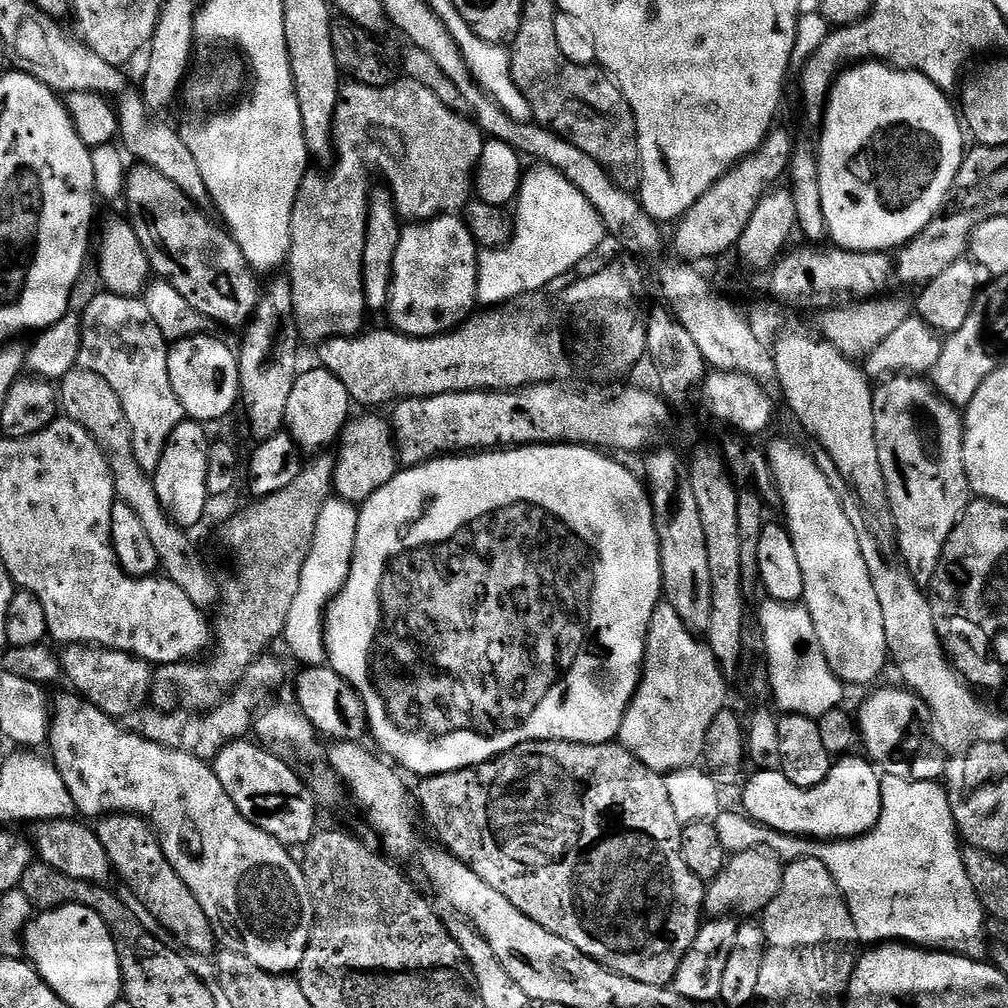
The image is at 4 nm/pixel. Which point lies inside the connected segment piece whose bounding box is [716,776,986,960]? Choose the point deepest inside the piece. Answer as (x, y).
(905, 880)

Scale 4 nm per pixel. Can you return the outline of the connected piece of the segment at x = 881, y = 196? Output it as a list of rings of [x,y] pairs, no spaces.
[[[857,62],[845,67],[844,71],[836,77],[832,90],[828,94],[828,102],[824,110],[824,118],[820,132],[820,148],[818,147],[818,186],[822,198],[822,214],[826,218],[828,227],[827,239],[837,248],[845,248],[848,252],[888,252],[899,250],[914,239],[917,234],[936,217],[944,204],[948,201],[950,190],[956,181],[958,170],[962,166],[966,155],[964,148],[965,129],[962,127],[961,117],[957,109],[952,109],[949,93],[943,92],[930,78],[917,72],[907,72],[905,68],[894,68],[891,64],[879,62]]]

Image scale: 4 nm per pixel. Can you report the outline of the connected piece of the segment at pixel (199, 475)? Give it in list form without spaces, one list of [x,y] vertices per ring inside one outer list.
[[[184,419],[166,442],[166,450],[162,450],[162,462],[158,462],[158,470],[154,474],[158,502],[162,502],[164,513],[179,528],[192,530],[192,527],[204,516],[210,497],[206,486],[206,468],[208,466],[208,450],[210,439],[204,433],[203,423]]]

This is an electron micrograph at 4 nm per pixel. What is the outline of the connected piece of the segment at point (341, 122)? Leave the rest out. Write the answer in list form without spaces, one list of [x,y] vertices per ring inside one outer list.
[[[400,78],[385,88],[355,82],[341,87],[340,100],[332,115],[334,163],[324,171],[328,173],[309,170],[304,175],[290,222],[292,245],[288,251],[286,275],[292,284],[296,329],[305,341],[323,342],[336,336],[355,336],[365,327],[364,312],[368,303],[364,297],[362,250],[366,246],[368,221],[368,167],[377,168],[384,175],[383,183],[391,188],[396,210],[405,221],[433,220],[436,216],[459,213],[469,203],[485,139],[484,133],[467,115],[448,108],[431,90],[413,80]]]

